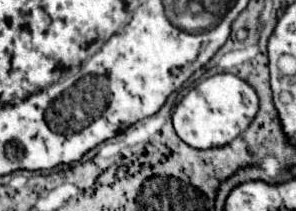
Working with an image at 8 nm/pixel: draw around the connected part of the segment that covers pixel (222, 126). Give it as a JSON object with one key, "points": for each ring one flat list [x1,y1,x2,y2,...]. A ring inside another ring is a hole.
{"points":[[223,73,201,81,179,101,173,113,173,125,177,135,187,145,195,149,213,149,227,145,239,133,243,133,257,115,257,109,259,99,255,89,231,73]]}

